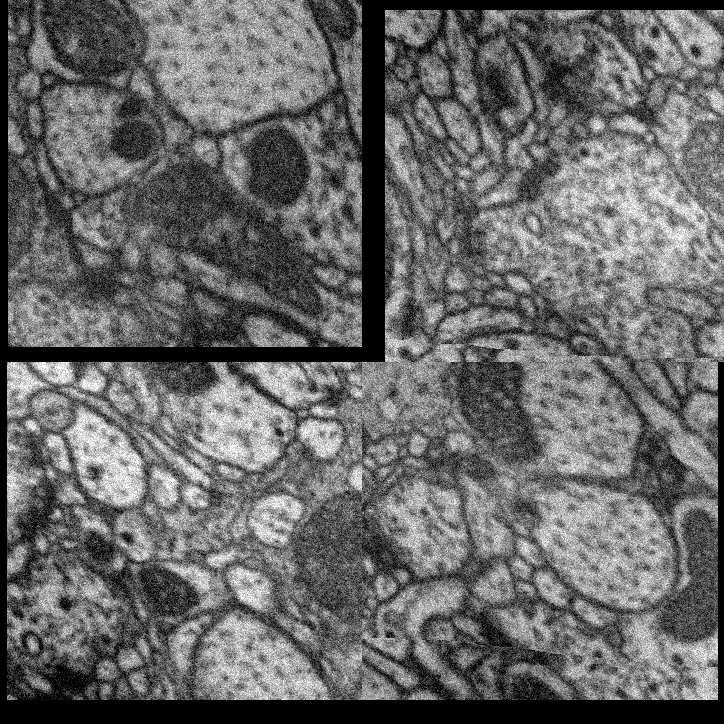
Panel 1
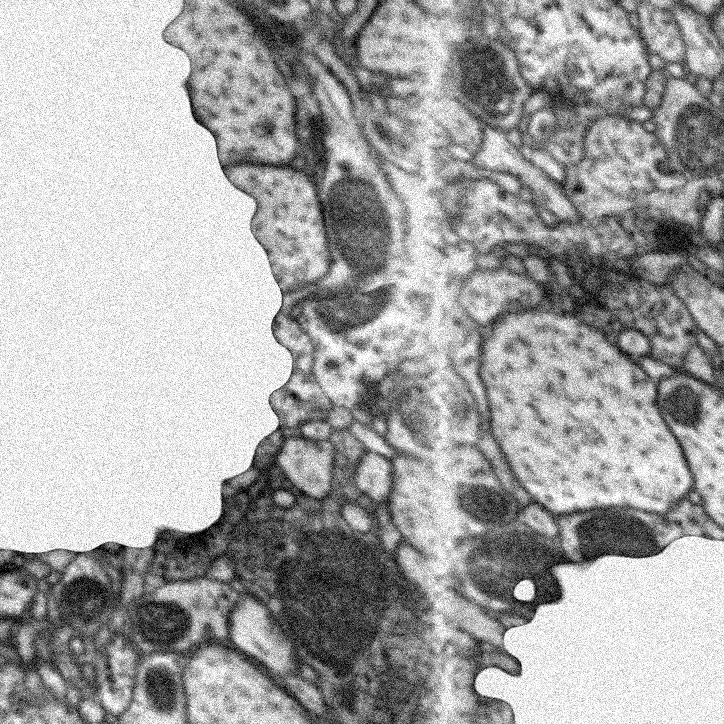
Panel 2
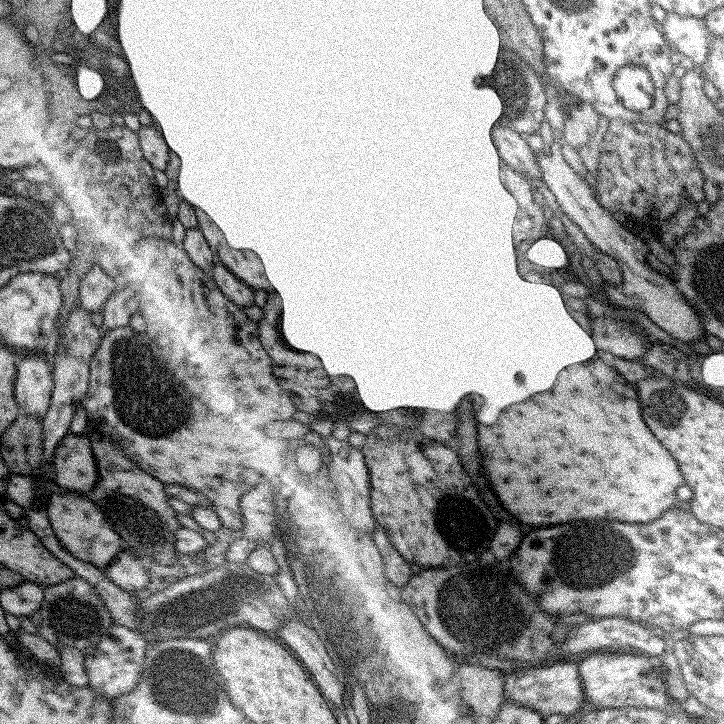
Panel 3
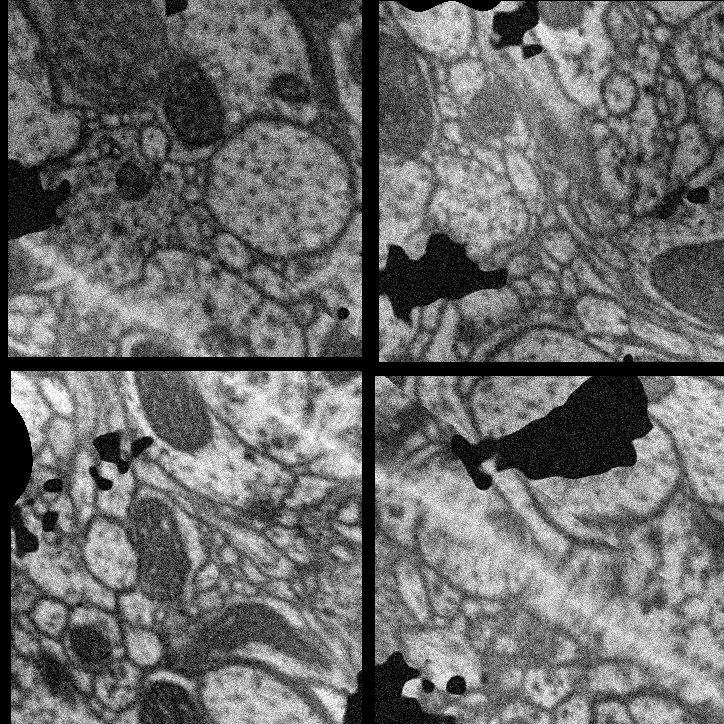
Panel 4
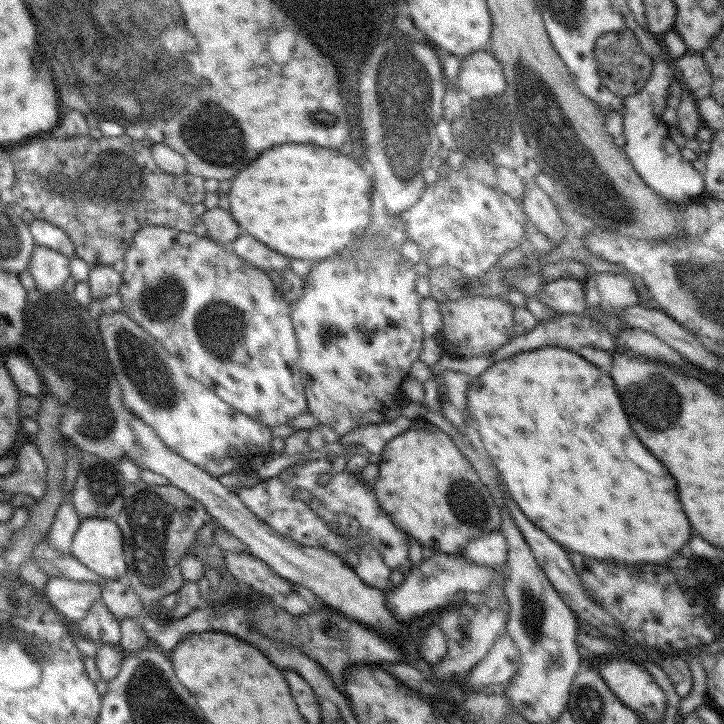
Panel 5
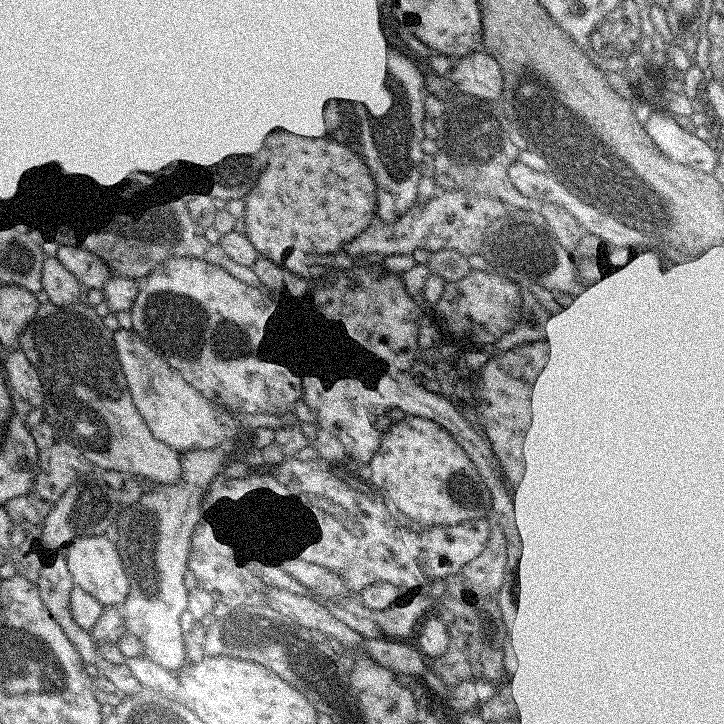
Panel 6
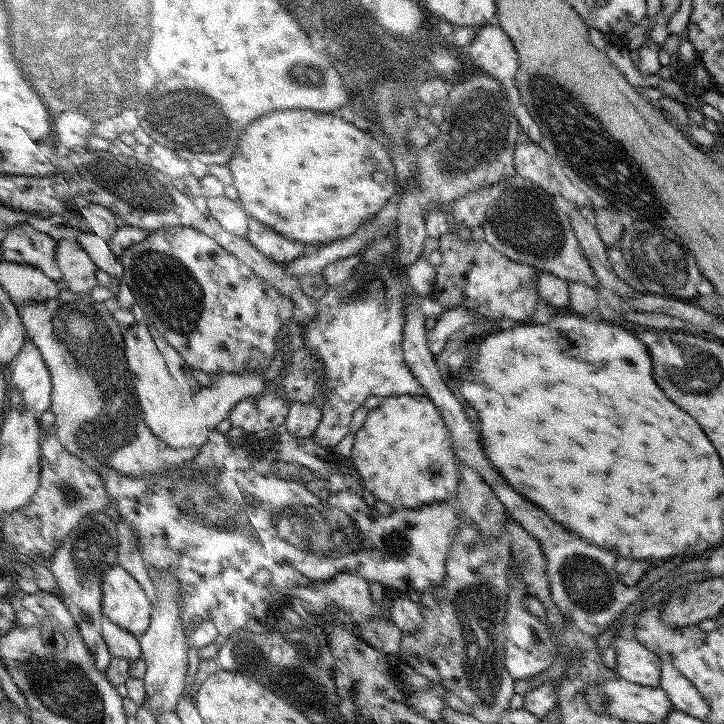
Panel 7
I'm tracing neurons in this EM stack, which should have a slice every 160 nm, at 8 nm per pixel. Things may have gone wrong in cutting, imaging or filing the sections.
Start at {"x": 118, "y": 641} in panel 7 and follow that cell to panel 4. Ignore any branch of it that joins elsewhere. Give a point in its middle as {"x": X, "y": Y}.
{"x": 51, "y": 617}

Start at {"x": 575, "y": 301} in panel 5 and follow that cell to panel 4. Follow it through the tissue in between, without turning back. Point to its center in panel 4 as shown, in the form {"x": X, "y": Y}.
{"x": 546, "y": 285}

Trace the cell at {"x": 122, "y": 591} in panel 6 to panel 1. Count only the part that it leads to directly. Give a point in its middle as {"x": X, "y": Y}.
{"x": 109, "y": 467}

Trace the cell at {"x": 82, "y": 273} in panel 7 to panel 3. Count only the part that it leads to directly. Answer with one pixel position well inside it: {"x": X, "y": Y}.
{"x": 95, "y": 288}

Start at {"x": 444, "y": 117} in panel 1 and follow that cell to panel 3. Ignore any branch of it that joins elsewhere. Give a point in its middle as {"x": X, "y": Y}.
{"x": 519, "y": 156}

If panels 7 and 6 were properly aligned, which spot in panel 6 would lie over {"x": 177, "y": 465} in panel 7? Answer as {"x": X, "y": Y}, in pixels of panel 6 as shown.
{"x": 178, "y": 451}

